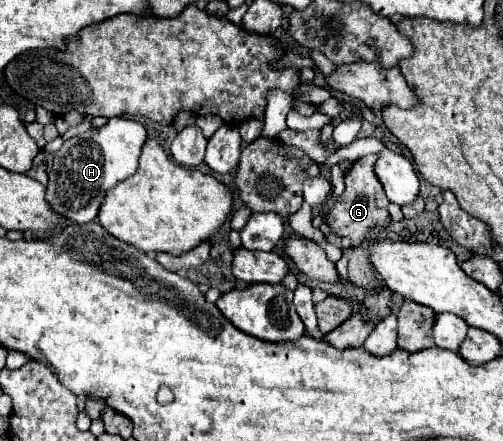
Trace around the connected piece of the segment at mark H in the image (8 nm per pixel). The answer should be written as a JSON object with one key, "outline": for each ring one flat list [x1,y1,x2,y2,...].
{"outline":[[111,117,107,125,65,141,53,157,53,169,47,183,47,201,53,211,73,223,95,221,103,195,107,195,115,183,121,183,137,171,143,141,147,141,147,129,139,121,125,117]]}

